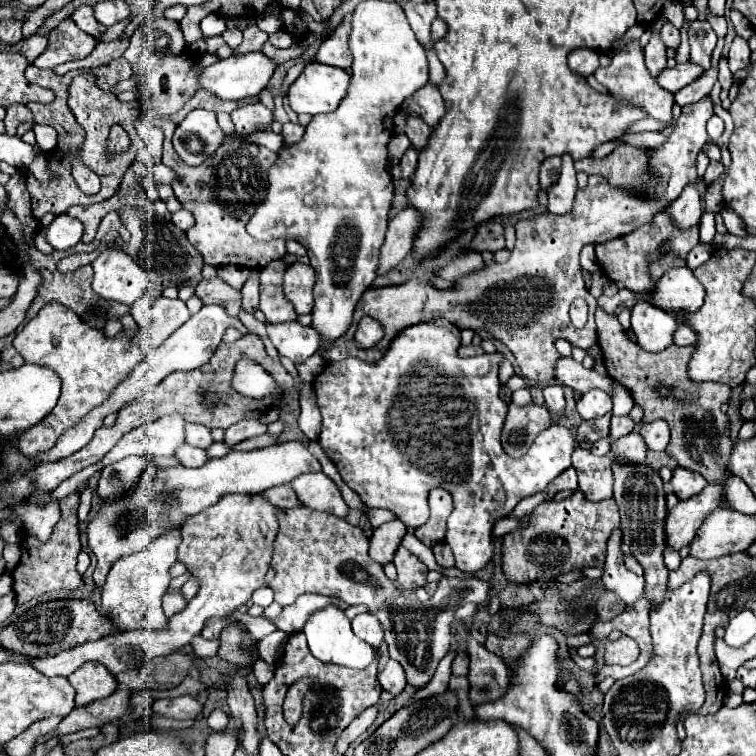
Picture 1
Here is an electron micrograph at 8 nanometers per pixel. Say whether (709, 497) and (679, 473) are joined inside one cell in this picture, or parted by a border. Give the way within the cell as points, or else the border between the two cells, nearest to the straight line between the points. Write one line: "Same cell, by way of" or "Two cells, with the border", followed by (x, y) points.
Two cells, with the border (679, 501), (689, 500), (692, 496), (695, 496), (696, 494), (702, 492), (702, 490), (709, 483)

